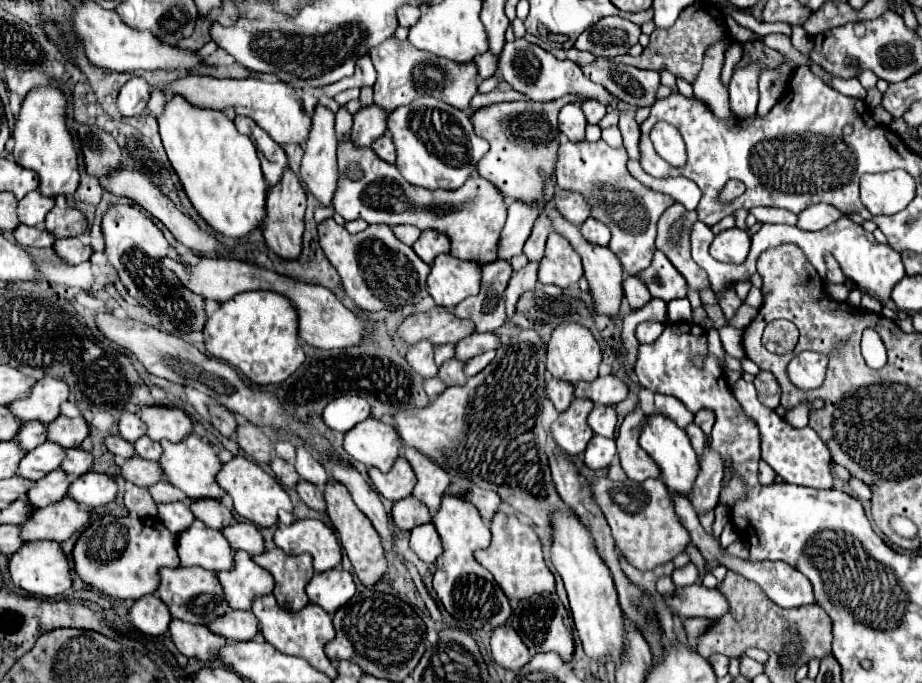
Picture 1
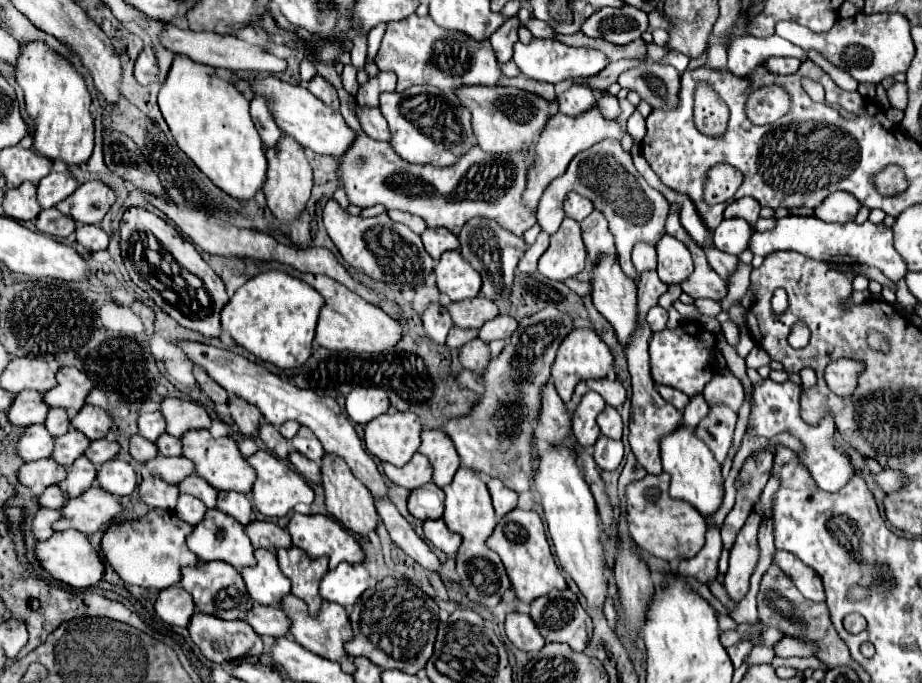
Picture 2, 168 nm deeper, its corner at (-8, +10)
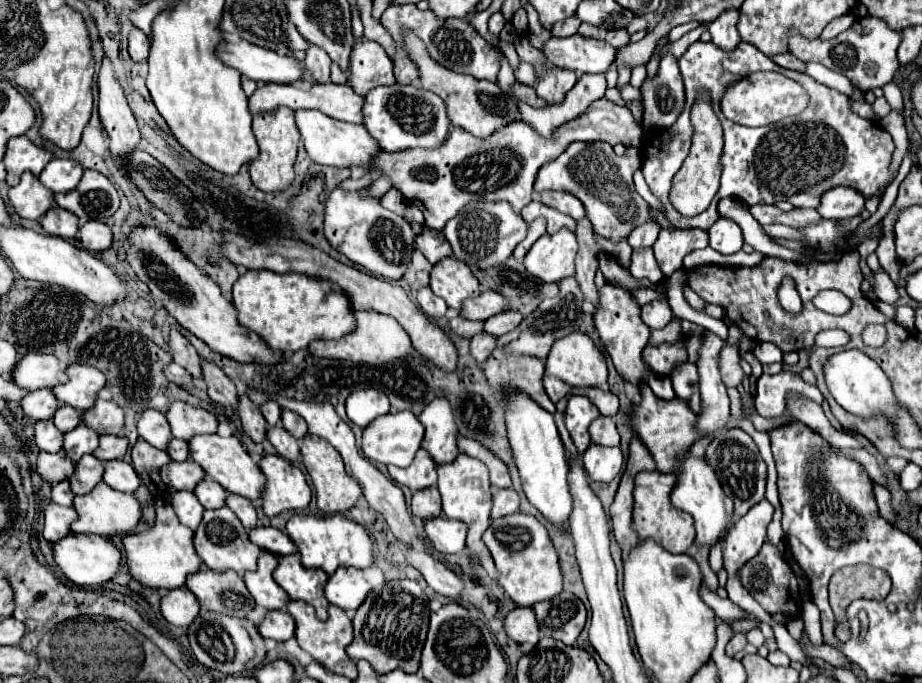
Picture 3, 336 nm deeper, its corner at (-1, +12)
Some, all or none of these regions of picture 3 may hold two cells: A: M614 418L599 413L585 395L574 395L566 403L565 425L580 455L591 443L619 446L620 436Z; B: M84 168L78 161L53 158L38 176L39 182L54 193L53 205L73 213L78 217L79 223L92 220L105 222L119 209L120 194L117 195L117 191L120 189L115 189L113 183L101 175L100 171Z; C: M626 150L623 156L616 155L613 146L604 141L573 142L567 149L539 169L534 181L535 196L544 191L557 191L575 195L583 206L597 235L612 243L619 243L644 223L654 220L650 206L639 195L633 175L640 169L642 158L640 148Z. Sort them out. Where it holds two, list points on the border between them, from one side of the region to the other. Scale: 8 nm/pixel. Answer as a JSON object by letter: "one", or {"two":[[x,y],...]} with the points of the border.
{"A":{"two":[[600,416],[589,425],[587,430],[592,442]]},"B":{"two":[[84,169],[75,186],[66,192],[54,194]]},"C":"one"}

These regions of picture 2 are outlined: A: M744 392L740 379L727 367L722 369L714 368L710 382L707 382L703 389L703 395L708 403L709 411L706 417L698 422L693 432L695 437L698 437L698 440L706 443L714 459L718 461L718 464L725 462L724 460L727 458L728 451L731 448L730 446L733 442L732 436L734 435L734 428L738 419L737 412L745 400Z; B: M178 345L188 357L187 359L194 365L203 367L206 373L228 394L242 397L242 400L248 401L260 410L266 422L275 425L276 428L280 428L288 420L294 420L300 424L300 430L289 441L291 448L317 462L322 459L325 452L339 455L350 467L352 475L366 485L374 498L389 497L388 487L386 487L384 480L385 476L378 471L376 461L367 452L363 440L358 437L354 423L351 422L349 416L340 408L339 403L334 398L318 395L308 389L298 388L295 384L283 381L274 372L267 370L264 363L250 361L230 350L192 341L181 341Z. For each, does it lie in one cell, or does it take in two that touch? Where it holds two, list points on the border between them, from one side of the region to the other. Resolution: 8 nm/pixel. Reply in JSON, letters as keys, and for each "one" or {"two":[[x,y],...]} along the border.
{"A":{"two":[[709,406],[717,401],[721,401],[729,405],[736,412]]},"B":{"two":[[301,426],[305,425],[313,433],[325,451]]}}

